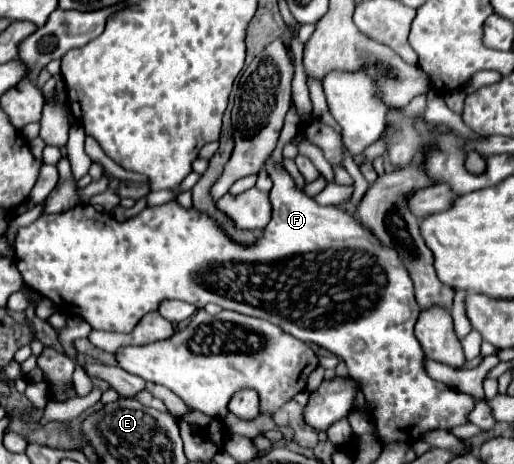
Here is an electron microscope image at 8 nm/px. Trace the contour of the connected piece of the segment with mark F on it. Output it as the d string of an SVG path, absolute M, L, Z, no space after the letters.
M272 161L266 163L266 169L268 169L268 173L270 173L270 177L274 181L274 187L270 191L270 201L272 201L274 213L272 213L270 225L262 233L262 239L258 239L256 245L252 245L252 247L242 247L242 245L234 243L232 239L228 239L224 235L224 231L220 229L220 225L214 219L210 219L204 213L198 213L196 209L182 209L176 201L170 201L170 203L154 207L154 209L144 209L136 217L132 217L128 221L122 221L122 223L116 221L108 213L98 213L92 205L80 203L74 209L68 209L68 211L58 213L58 215L40 215L32 225L22 227L18 231L18 237L16 237L16 267L22 273L24 283L30 289L34 289L40 295L48 297L56 305L56 309L60 313L64 313L64 315L66 313L74 313L74 315L80 315L80 317L84 315L84 319L90 323L92 329L130 333L130 329L134 329L134 325L146 313L156 311L158 305L160 305L160 301L164 301L164 299L188 301L188 303L196 305L198 309L204 307L206 303L216 303L222 309L230 309L230 311L238 311L242 315L250 315L250 317L260 317L260 319L272 321L278 327L282 327L286 333L298 337L300 341L304 341L304 343L316 343L316 345L328 349L330 353L338 355L346 363L346 367L350 371L350 377L358 379L358 383L362 385L362 393L364 393L366 401L376 407L374 413L372 413L372 417L374 417L374 423L376 423L376 435L378 435L378 439L384 445L388 445L392 441L414 443L426 431L432 431L432 429L446 429L446 431L450 431L456 425L464 425L466 423L466 413L470 413L470 409L474 407L474 399L472 399L472 395L460 393L460 391L456 391L456 389L452 389L452 387L448 387L444 383L438 383L438 381L434 381L434 379L428 377L428 373L424 369L424 361L426 361L424 351L422 351L418 339L414 337L414 325L418 321L420 307L418 307L418 303L414 299L414 285L412 285L410 273L402 265L402 259L400 259L398 251L392 249L392 247L382 245L374 237L374 233L370 229L366 229L360 223L360 219L356 219L354 215L350 215L344 207L338 207L338 205L322 207L312 197L308 197L304 191L298 191L296 185L294 185L294 179L288 175L286 169L274 165Z

